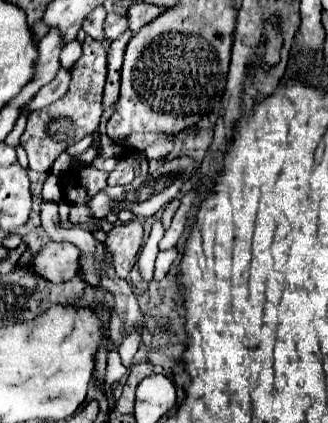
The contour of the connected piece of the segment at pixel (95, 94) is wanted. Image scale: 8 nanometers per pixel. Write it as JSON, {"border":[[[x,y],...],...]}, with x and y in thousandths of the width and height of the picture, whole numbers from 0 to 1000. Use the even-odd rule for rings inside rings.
{"border":[[[262,87],[262,97],[250,102],[250,135],[226,149],[220,168],[220,191],[213,191],[213,210],[207,220],[177,234],[171,243],[98,262],[85,277],[85,296],[67,314],[61,343],[79,352],[85,362],[85,381],[91,381],[91,400],[98,404],[152,404],[159,385],[171,381],[171,371],[207,352],[213,338],[274,319],[280,310],[299,305],[305,291],[305,272],[311,272],[311,225],[317,225],[317,196],[323,196],[323,177],[329,177],[329,144],[323,144],[323,116],[311,111],[305,97]]]}

